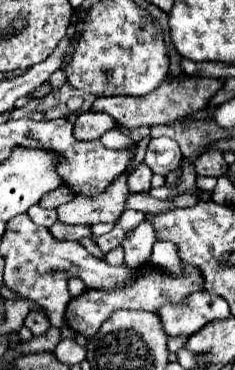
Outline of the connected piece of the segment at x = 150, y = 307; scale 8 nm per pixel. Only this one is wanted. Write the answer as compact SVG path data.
M183 262L183 272L173 274L173 272L165 272L163 268L147 264L147 266L139 268L137 278L129 286L125 286L121 290L109 290L107 292L107 290L87 288L77 298L71 298L71 302L69 302L67 310L65 310L65 322L75 334L91 338L91 336L97 334L101 324L117 310L145 310L145 312L157 314L163 306L181 304L193 292L201 292L203 288L205 288L203 286L203 274L201 274L201 268L197 268L197 266L189 266L189 264Z

